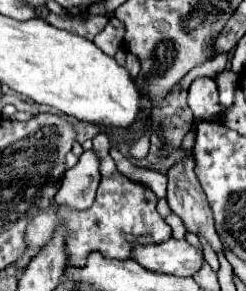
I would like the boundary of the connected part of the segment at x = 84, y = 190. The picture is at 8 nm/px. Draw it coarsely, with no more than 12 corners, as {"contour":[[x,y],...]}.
{"contour":[[86,150],[64,172],[56,204],[86,210],[100,184],[100,160]]}

